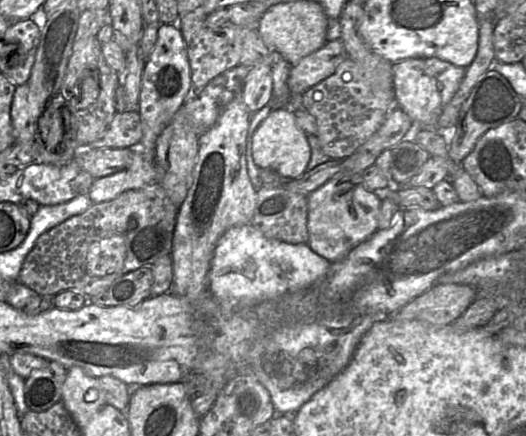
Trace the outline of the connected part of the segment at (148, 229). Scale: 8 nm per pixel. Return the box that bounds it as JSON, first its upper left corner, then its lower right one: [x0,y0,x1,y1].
[18,182,178,297]

